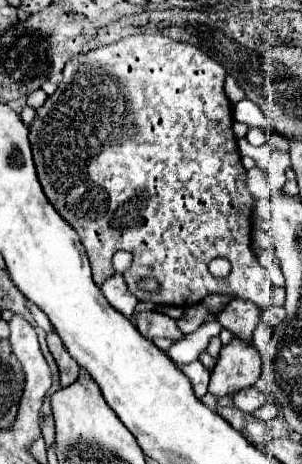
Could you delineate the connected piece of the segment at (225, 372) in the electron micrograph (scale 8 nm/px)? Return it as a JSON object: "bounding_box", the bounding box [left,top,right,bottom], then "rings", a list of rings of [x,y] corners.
{"bounding_box":[208,339,260,397],"rings":[[[234,339],[230,345],[222,347],[218,363],[212,371],[208,393],[214,397],[234,395],[250,385],[254,385],[260,377],[260,357],[254,345],[244,345]]]}

